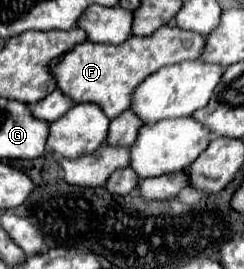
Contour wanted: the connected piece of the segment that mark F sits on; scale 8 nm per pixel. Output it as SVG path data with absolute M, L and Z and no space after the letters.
M160 27L156 29L150 37L128 37L124 43L120 45L98 45L98 43L90 43L84 41L80 45L76 45L72 51L64 53L62 57L56 57L50 61L50 75L56 81L56 89L64 91L64 95L72 101L72 103L96 103L104 115L108 119L114 119L116 115L120 115L124 109L128 109L128 99L130 93L134 91L136 85L142 83L144 77L152 75L154 71L158 71L164 65L176 65L182 61L190 61L190 59L198 59L200 51L204 47L204 37L194 33L194 31L184 31L178 27Z

